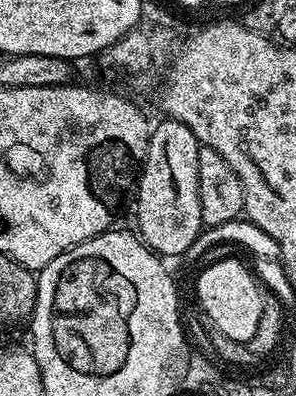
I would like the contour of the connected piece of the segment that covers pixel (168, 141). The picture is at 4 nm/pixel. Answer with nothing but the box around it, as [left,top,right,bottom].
[136,117,202,257]

